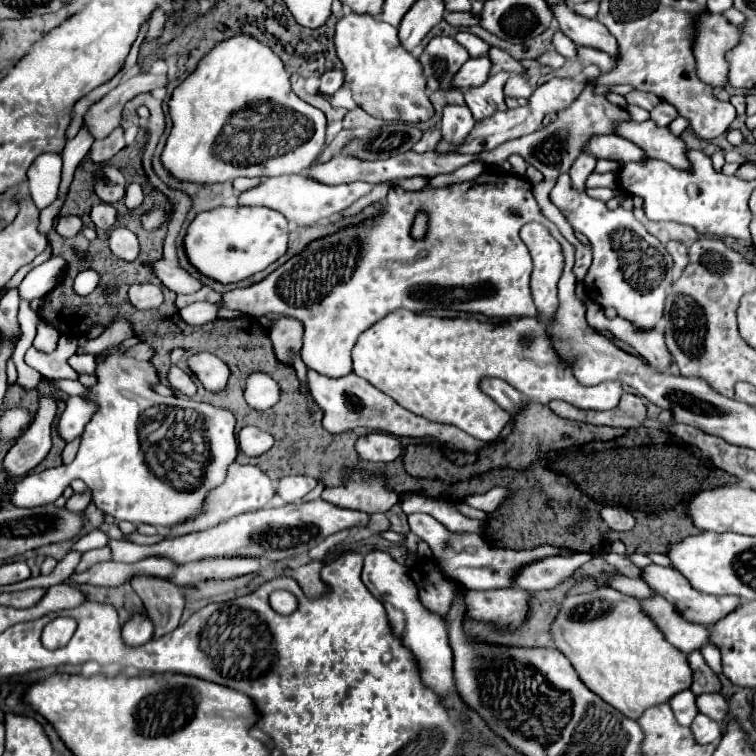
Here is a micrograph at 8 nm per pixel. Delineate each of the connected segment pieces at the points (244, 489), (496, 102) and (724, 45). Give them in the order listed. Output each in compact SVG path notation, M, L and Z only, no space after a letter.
M231 463L231 467L227 469L227 479L219 487L215 487L215 491L211 491L211 495L207 495L207 503L203 505L203 511L199 513L199 517L189 519L187 523L179 523L179 525L171 527L169 537L179 537L179 535L193 533L193 531L203 531L203 529L209 529L213 525L223 523L223 521L239 515L239 513L257 511L257 509L265 507L273 495L275 495L273 481L257 465Z
M497 71L497 73L489 75L487 83L465 91L465 103L477 121L493 115L495 111L507 109L507 105L503 101L505 99L503 87L509 77L511 77L509 71Z
M703 13L695 23L695 59L699 77L713 89L729 87L729 63L725 53L739 45L741 27L727 23L723 15Z

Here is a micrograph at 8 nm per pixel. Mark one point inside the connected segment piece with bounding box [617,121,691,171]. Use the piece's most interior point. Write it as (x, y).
(659, 142)

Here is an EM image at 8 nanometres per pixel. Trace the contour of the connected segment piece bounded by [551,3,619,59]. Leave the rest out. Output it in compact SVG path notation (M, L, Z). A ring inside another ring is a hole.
M559 3L551 7L555 13L555 19L559 23L559 29L575 43L581 47L593 47L599 51L605 51L609 57L615 59L619 55L619 47L615 43L615 37L607 31L605 25L601 25L597 19L587 19L573 9L569 9L565 3Z

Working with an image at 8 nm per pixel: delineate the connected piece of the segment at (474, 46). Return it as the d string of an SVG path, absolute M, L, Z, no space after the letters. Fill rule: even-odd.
M459 31L459 33L455 35L455 39L469 51L471 57L481 57L481 55L487 55L487 51L489 51L489 45L483 43L483 39L479 39L479 37L473 35L473 33Z

